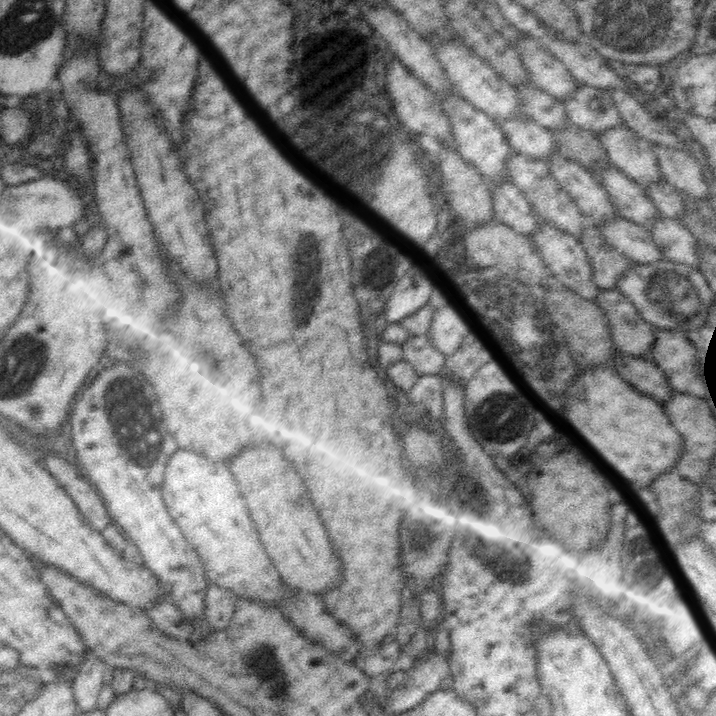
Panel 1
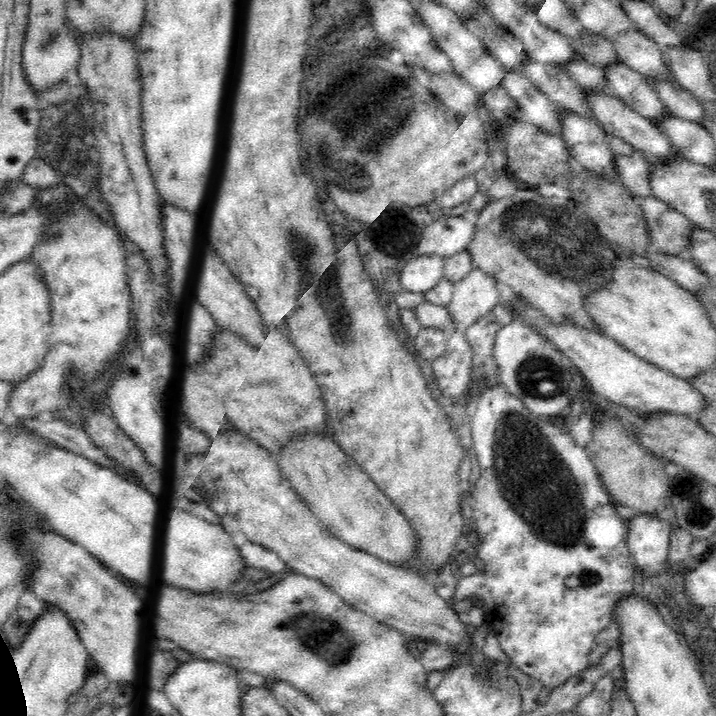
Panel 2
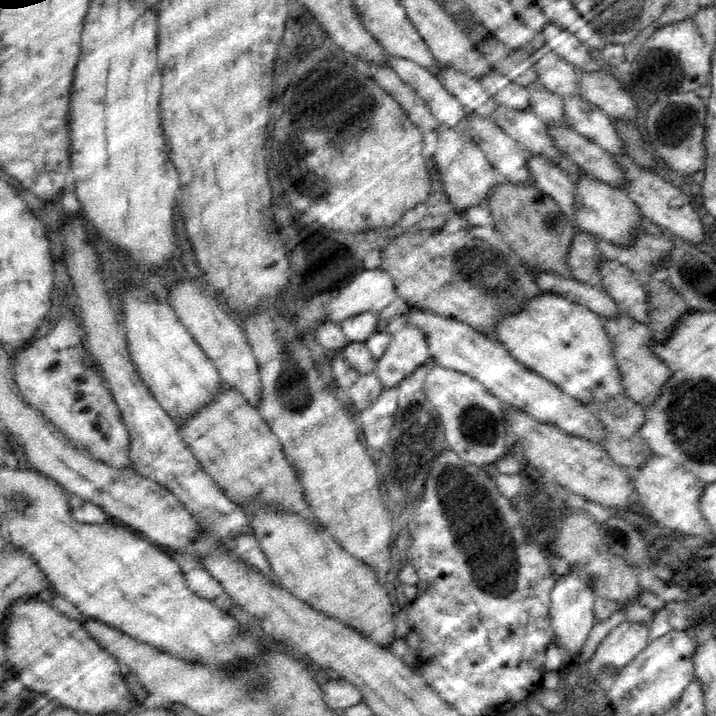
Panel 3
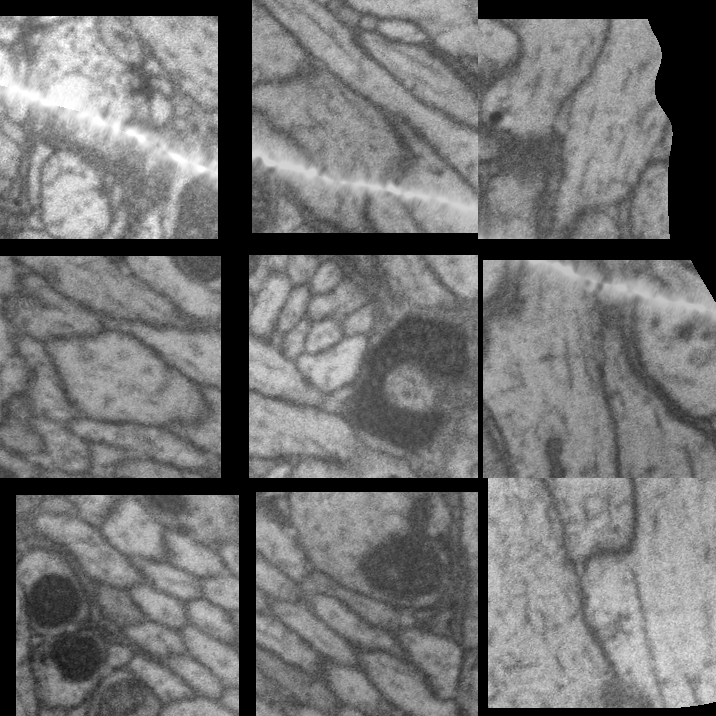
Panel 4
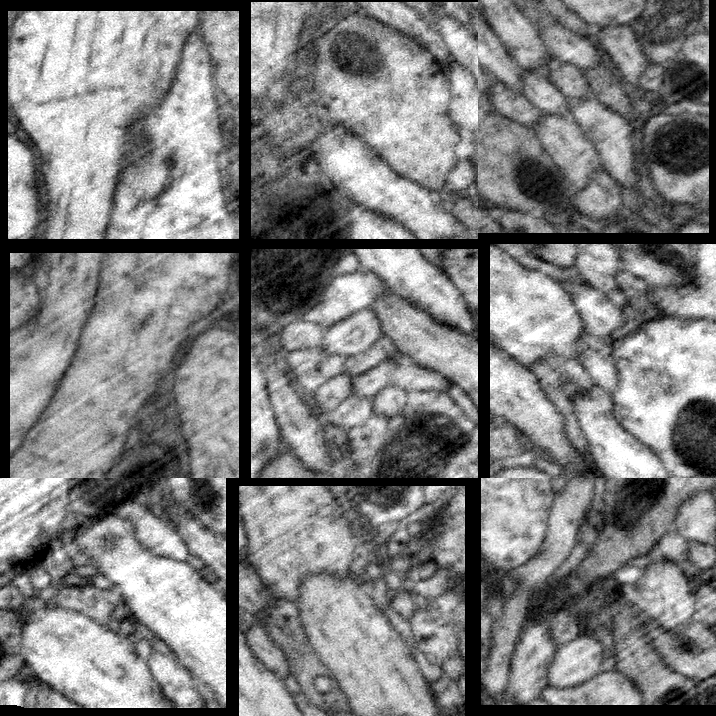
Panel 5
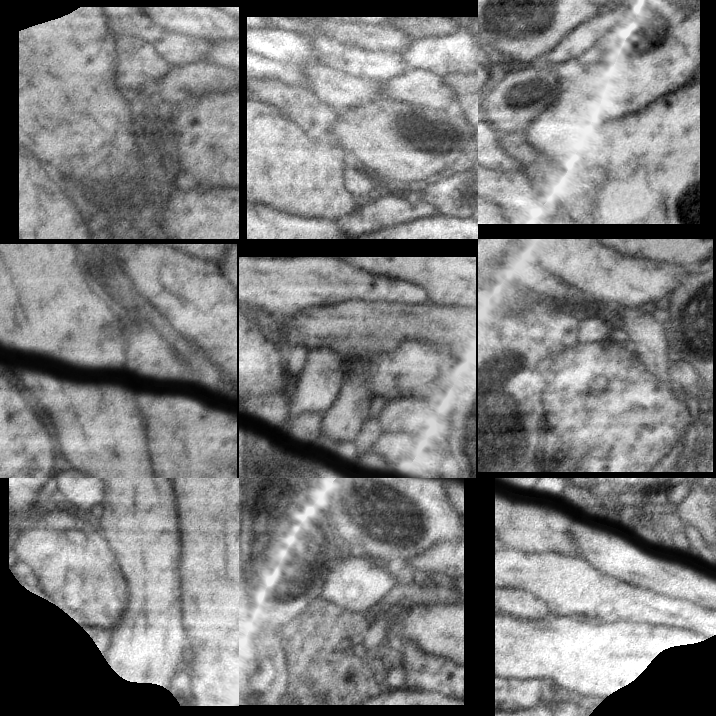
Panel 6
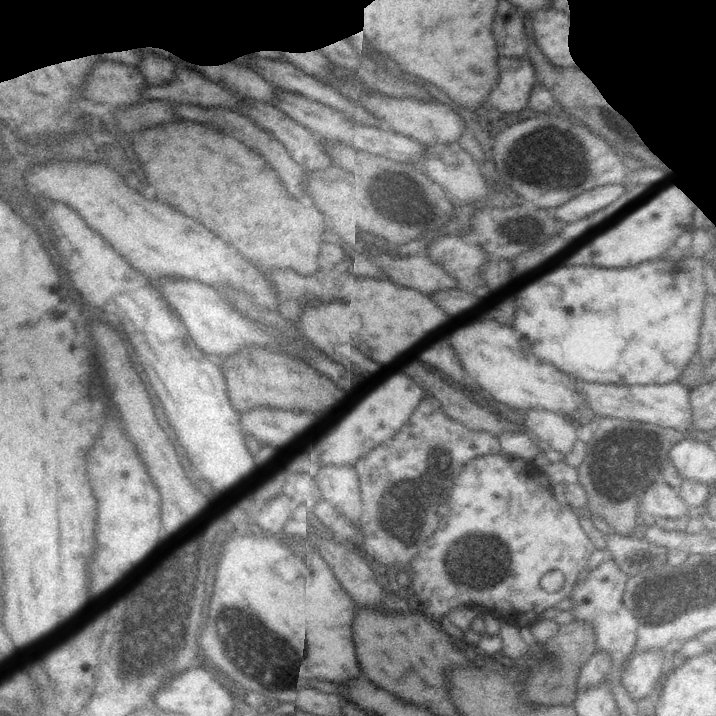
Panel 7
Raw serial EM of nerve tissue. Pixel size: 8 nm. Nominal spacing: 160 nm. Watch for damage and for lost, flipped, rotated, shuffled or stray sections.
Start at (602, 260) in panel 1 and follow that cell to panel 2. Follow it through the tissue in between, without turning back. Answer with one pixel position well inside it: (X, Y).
(634, 169)

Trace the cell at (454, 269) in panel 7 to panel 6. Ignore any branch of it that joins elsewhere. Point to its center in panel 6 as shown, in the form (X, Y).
(478, 139)

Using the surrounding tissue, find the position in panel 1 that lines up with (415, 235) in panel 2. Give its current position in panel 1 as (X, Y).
(399, 267)

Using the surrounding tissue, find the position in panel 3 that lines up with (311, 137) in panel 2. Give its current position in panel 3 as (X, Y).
(284, 154)

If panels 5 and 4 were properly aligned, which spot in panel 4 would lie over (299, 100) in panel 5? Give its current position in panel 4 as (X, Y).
(460, 519)

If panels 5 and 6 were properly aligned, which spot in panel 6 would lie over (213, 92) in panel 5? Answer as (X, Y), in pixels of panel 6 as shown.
(106, 259)

